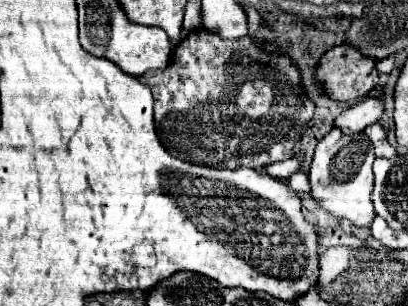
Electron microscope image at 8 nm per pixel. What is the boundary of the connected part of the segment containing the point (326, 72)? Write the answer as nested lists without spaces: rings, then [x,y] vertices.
[[[340,44],[330,48],[320,64],[318,64],[318,74],[316,80],[330,92],[330,96],[338,102],[356,102],[364,96],[368,96],[368,92],[372,92],[378,86],[380,80],[380,72],[376,68],[376,60],[374,58],[366,58],[356,46],[350,44]]]

